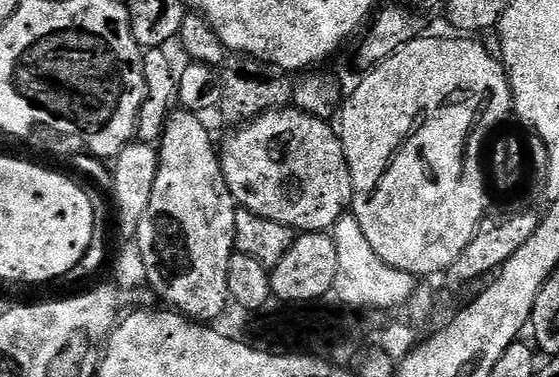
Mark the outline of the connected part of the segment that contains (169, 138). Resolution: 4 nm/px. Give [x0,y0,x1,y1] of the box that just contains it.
[137,110,237,322]

